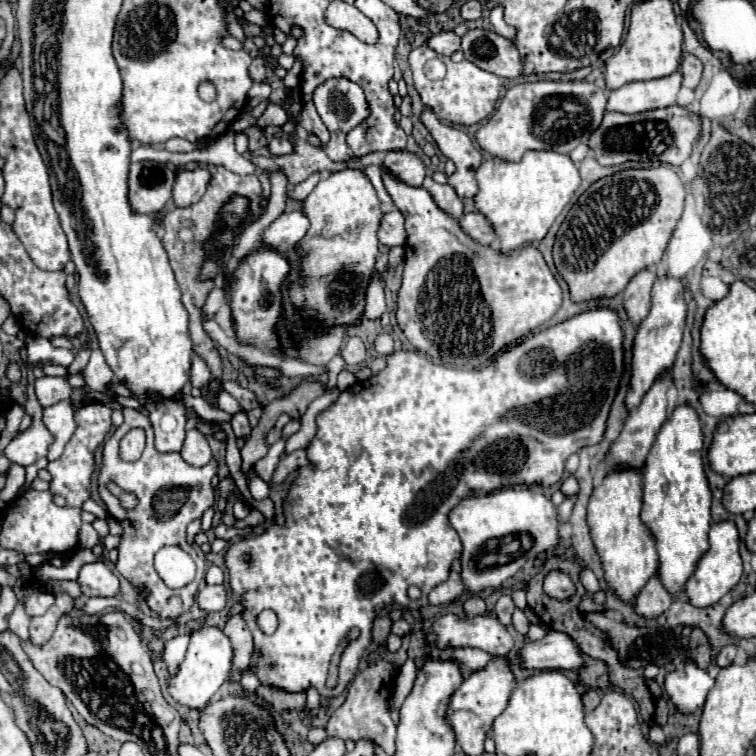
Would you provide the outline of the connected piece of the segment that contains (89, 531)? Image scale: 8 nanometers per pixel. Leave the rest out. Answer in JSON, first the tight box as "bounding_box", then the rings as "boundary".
{"bounding_box":[78,523,99,548],"boundary":[[[83,523],[78,535],[78,548],[92,548],[99,543],[99,535],[90,523]]]}

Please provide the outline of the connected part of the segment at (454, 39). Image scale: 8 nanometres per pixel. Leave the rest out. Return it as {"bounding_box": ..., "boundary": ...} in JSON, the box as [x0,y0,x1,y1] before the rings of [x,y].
{"bounding_box":[430,32,462,52],"boundary":[[[440,32],[440,34],[434,34],[430,38],[430,48],[436,50],[436,52],[460,50],[460,44],[462,44],[462,38],[456,36],[454,32]]]}

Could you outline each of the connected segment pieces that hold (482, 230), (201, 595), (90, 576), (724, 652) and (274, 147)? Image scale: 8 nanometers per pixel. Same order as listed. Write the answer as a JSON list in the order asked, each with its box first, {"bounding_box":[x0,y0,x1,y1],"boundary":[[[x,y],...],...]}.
[{"bounding_box":[460,212,496,244],"boundary":[[[480,212],[464,214],[460,218],[460,226],[470,238],[474,238],[480,244],[492,244],[494,238],[496,238],[496,232],[494,232],[492,224],[488,224],[488,218]]]},{"bounding_box":[198,584,228,612],"boundary":[[[220,584],[220,586],[204,586],[198,592],[198,604],[206,612],[224,610],[226,608],[226,600],[228,600],[228,590],[226,590],[224,584]]]},{"bounding_box":[78,562,118,596],"boundary":[[[104,562],[84,564],[78,572],[78,586],[84,596],[114,596],[118,592],[118,578]]]},{"bounding_box":[716,644,736,668],"boundary":[[[726,644],[724,648],[720,648],[720,652],[716,654],[716,664],[722,668],[722,666],[730,666],[734,662],[734,656],[736,656],[736,646],[734,644]]]},{"bounding_box":[268,138,292,156],"boundary":[[[272,138],[270,144],[268,144],[268,150],[270,150],[274,156],[288,154],[288,152],[292,152],[292,142],[290,142],[288,138]]]}]

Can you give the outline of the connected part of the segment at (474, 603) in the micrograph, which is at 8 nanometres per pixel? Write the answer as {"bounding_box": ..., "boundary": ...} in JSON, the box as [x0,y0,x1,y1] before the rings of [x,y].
{"bounding_box":[464,596,486,616],"boundary":[[[470,596],[466,602],[464,602],[464,612],[468,616],[478,616],[478,614],[486,614],[486,604],[480,596]]]}

